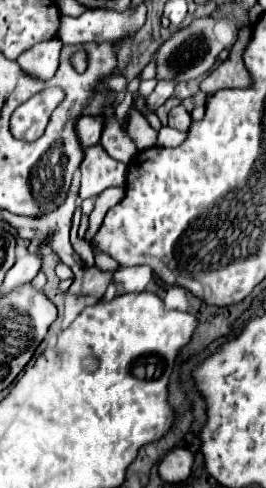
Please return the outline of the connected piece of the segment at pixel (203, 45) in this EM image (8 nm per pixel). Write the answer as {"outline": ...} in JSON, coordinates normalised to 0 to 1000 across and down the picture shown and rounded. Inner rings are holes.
{"outline":[[[741,37],[703,57],[665,61],[650,74],[635,74],[598,107],[590,107],[590,164],[726,164],[741,156],[763,156],[793,143],[808,119],[831,102],[868,98],[891,86],[898,53],[876,53],[876,45],[838,37]]]}

